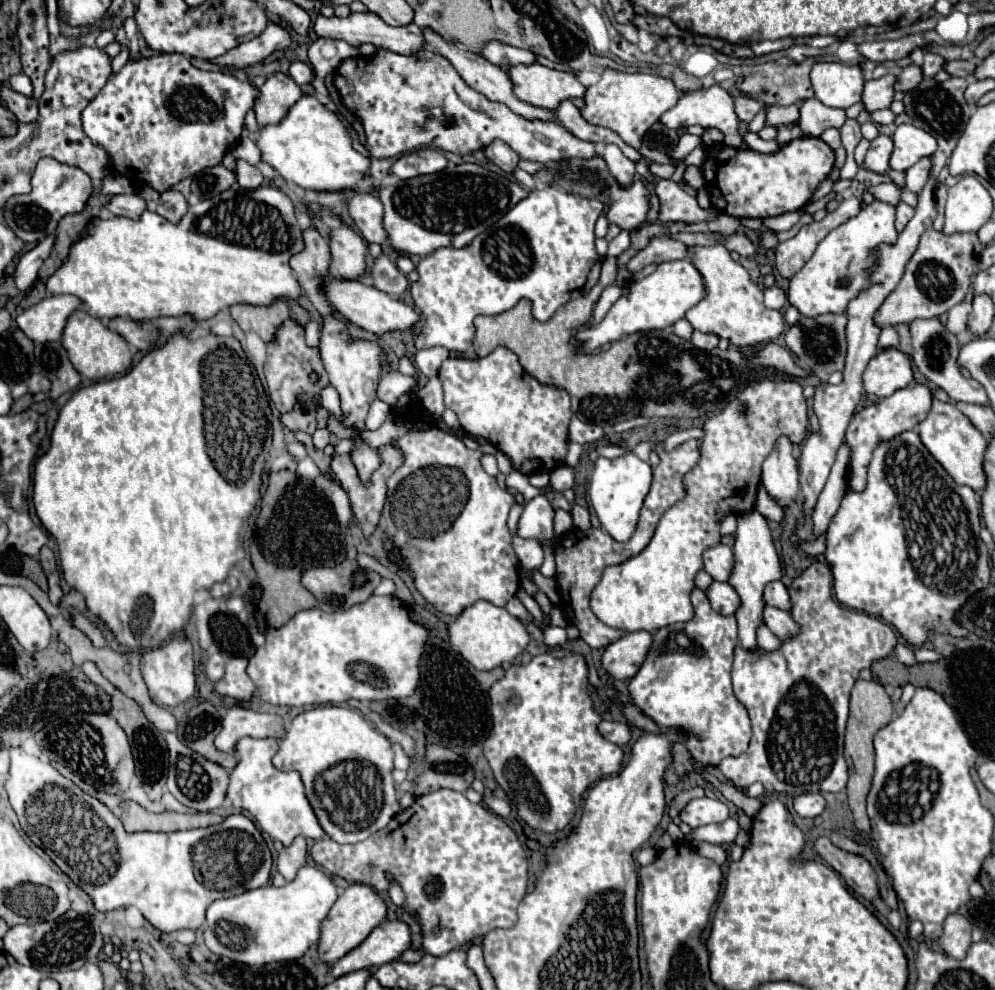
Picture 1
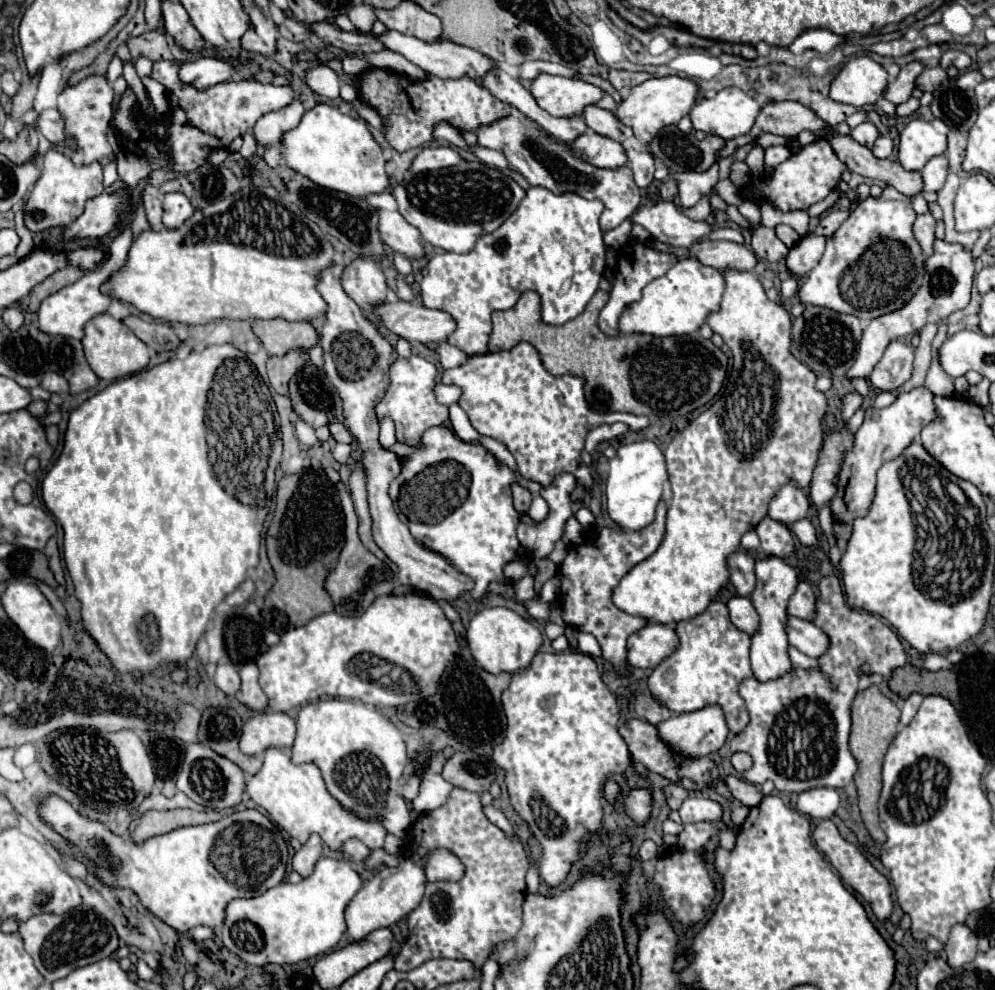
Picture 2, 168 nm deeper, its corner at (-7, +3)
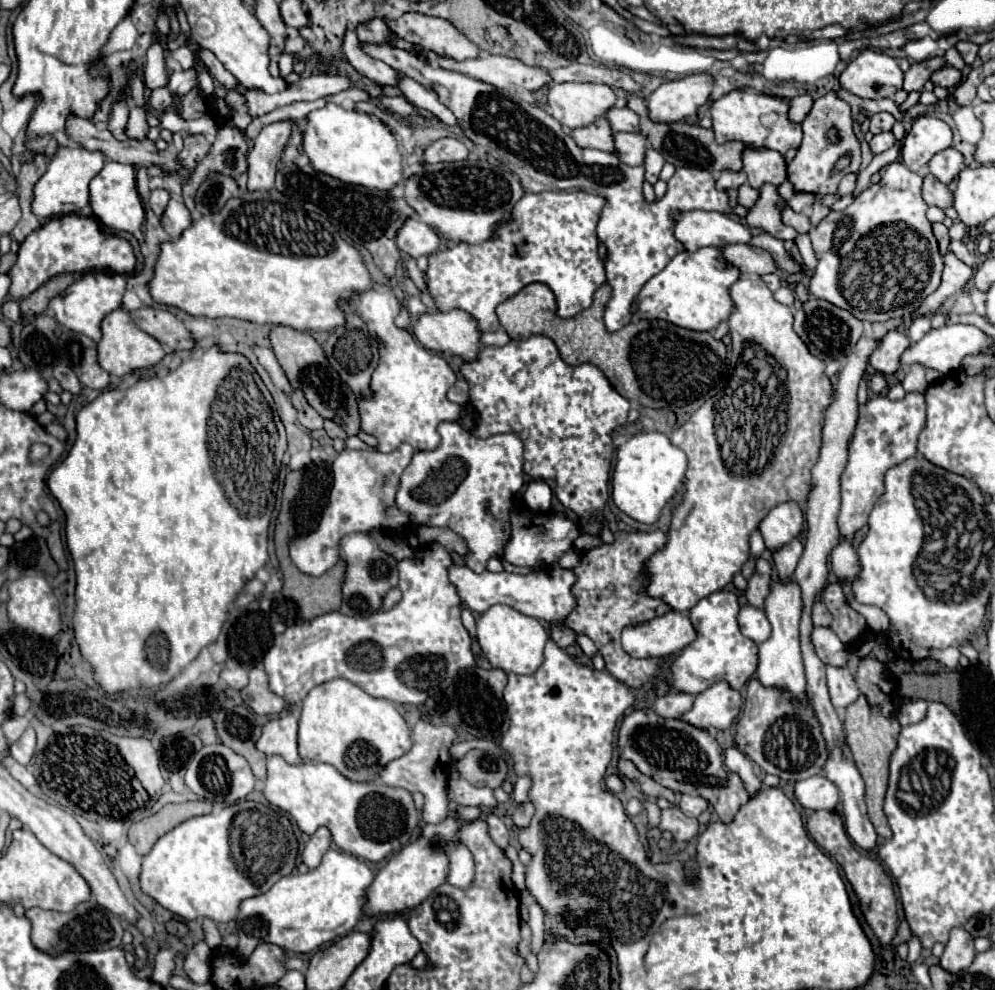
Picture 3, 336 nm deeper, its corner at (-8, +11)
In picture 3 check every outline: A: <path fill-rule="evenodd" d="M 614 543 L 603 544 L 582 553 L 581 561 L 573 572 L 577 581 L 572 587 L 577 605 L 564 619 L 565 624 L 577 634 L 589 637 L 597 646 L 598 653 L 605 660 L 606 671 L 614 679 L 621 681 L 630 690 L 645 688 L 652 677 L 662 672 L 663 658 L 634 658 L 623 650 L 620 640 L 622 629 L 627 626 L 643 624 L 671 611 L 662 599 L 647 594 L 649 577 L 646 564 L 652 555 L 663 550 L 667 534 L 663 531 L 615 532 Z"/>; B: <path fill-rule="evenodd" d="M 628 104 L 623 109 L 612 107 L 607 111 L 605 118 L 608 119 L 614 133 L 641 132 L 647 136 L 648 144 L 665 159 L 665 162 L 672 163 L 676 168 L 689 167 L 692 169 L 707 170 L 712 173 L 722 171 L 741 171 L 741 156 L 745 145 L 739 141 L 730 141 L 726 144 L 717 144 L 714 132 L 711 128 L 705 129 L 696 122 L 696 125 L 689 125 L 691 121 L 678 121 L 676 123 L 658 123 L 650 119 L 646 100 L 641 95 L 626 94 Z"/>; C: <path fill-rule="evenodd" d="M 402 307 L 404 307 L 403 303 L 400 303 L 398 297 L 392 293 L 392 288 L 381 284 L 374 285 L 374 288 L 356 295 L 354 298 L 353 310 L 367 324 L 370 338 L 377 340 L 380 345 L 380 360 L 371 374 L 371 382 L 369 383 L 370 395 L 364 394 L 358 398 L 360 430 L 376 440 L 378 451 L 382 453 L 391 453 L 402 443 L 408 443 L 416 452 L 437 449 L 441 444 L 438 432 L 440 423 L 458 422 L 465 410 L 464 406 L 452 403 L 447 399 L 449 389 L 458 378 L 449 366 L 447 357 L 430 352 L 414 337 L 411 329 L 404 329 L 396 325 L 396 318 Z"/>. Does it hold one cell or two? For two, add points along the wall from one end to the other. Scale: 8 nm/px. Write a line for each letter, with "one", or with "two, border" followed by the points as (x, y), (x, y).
A: one
B: two, border (626, 107), (638, 115), (640, 131)
C: one

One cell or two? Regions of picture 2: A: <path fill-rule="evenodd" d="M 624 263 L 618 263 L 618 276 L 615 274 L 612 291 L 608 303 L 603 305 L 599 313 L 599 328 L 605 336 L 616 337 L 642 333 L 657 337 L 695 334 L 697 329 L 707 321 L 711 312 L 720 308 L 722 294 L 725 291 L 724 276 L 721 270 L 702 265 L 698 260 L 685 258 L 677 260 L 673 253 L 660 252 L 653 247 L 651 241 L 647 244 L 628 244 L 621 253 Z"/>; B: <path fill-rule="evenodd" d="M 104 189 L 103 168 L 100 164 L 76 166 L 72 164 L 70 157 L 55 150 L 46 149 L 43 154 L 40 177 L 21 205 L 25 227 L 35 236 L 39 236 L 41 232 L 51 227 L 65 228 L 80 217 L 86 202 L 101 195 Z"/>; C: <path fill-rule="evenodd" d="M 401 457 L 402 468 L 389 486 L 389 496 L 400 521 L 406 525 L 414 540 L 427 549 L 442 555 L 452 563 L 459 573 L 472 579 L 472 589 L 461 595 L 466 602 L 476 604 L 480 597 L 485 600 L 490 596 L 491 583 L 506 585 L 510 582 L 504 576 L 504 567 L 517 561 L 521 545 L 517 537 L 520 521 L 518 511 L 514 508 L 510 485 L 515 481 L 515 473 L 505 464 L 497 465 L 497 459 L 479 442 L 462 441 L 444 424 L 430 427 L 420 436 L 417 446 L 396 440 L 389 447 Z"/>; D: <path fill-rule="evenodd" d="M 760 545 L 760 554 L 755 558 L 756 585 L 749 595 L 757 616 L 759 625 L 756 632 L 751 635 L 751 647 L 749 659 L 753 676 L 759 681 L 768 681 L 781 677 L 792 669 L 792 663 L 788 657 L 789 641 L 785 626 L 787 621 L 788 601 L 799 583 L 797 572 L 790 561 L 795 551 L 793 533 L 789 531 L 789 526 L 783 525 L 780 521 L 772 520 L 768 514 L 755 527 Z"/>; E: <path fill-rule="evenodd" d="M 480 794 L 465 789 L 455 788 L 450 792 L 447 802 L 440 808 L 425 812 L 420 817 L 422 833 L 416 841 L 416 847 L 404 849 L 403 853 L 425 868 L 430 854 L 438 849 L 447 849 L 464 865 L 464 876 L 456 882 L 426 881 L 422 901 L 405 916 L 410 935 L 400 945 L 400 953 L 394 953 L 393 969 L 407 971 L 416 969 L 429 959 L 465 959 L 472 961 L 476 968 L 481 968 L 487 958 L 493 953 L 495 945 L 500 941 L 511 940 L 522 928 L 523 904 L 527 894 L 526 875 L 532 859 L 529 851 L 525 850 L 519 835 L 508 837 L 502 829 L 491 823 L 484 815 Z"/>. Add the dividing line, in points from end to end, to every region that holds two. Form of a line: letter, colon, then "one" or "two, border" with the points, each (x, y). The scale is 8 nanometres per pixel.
A: two, border (677, 262), (654, 278), (641, 291), (639, 299), (621, 312), (617, 322), (619, 333)
B: one
C: one
D: two, border (761, 554), (776, 554), (784, 559), (789, 559)
E: one

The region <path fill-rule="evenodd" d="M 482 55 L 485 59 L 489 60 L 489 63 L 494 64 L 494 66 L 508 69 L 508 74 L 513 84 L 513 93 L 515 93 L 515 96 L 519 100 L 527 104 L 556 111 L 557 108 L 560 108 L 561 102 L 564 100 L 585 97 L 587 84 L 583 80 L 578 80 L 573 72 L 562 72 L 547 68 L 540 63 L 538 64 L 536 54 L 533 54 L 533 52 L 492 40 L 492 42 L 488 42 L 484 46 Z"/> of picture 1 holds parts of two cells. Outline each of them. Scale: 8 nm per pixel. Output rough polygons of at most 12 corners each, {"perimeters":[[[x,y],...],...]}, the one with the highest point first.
{"perimeters":[[[492,40],[482,55],[508,69],[537,63],[536,54]],[[540,63],[509,67],[519,100],[556,111],[584,98],[573,72]]]}

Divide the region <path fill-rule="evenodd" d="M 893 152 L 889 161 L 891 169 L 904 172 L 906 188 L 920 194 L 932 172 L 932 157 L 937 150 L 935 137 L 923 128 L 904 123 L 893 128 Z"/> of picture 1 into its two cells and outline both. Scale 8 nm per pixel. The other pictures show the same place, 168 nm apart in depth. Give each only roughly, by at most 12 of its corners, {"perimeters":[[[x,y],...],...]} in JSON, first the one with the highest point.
{"perimeters":[[[893,128],[891,169],[907,171],[933,157],[938,143],[923,128]],[[932,157],[905,171],[906,188],[920,194],[932,172]]]}

